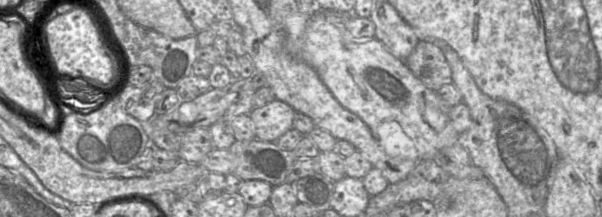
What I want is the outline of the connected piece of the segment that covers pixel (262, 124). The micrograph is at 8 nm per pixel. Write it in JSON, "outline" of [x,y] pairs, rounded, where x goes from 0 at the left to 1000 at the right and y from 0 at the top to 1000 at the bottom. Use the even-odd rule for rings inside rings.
{"outline":[[[460,456],[437,493],[420,498],[414,530],[424,576],[424,636],[458,654],[487,590],[490,521],[483,488]]]}

